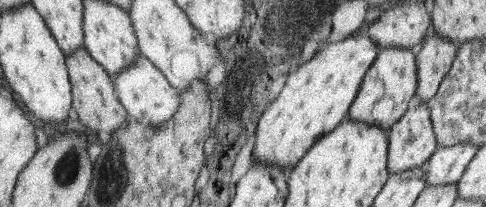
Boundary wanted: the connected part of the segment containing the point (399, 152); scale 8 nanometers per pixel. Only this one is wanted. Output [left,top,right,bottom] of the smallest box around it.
[388,100,437,173]

